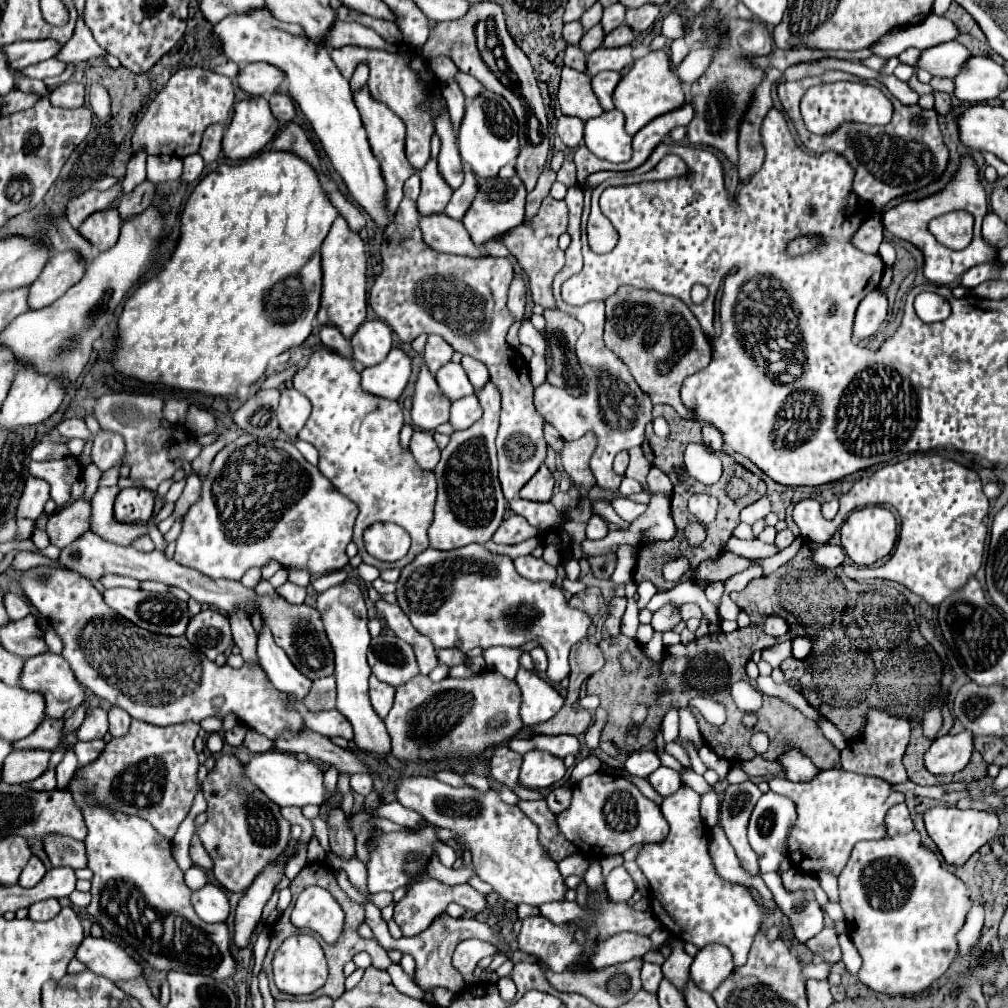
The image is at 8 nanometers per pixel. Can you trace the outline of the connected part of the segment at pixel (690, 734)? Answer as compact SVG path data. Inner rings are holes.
M689 707L679 711L679 739L685 743L691 743L697 751L705 745L703 737L699 735L699 729L697 729L697 719L693 717Z

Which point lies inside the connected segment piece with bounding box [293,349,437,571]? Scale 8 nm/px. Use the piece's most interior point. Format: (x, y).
(357, 436)

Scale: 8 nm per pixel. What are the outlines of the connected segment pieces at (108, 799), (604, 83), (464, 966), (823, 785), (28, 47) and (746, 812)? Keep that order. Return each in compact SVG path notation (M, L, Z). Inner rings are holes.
M133 719L129 731L123 737L113 737L95 763L91 763L87 767L81 767L77 771L77 779L69 787L73 797L75 797L75 801L77 801L77 805L83 807L91 799L103 801L111 809L117 809L117 811L123 811L127 815L137 815L137 817L147 819L163 837L173 839L173 835L177 833L177 827L187 817L187 813L189 813L189 809L193 805L193 799L195 799L195 795L199 791L199 781L197 781L199 761L197 761L197 753L193 749L193 741L195 741L199 729L201 727L197 723L193 723L193 721L157 727L157 725ZM83 791L91 791L91 795L85 797Z
M603 71L603 73L599 73L599 75L595 75L593 79L591 79L591 87L593 87L593 93L597 95L597 99L599 99L599 105L603 107L603 111L611 111L611 109L615 109L615 105L613 105L613 101L611 101L611 95L613 95L613 89L617 87L617 83L619 83L619 73L615 73L615 71Z
M467 939L467 941L461 941L457 947L455 947L455 953L453 953L453 965L461 971L465 983L475 983L477 977L473 975L473 969L475 965L479 963L479 959L487 957L487 955L495 955L497 953L497 947L493 943L483 943L483 941L475 941L475 939Z
M843 769L821 771L815 779L807 781L807 783L793 783L785 777L773 777L771 791L777 795L783 795L783 797L789 797L797 807L797 821L789 833L789 859L797 869L801 869L809 875L817 875L817 871L829 871L833 875L839 875L843 871L843 867L847 865L847 859L849 859L855 843L859 843L863 839L883 839L887 835L885 821L883 821L885 813L895 803L905 801L905 795L899 791L893 791L887 781L883 781L879 777L847 773Z
M39 39L39 41L19 41L3 47L3 53L7 55L7 65L11 71L19 71L27 65L51 59L59 53L61 45L53 39Z
M753 781L729 785L723 795L721 815L719 815L719 825L725 829L725 835L741 861L741 867L751 875L759 875L759 865L755 851L749 847L745 829L747 829L747 819L751 817L751 811L759 797L761 791Z

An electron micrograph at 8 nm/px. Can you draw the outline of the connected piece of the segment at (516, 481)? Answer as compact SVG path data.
M405 197L395 213L395 221L387 231L383 233L381 241L381 265L383 271L377 277L371 295L369 305L377 313L381 321L385 321L403 343L411 343L421 333L435 333L441 335L445 341L453 345L455 351L463 355L471 355L479 361L483 361L489 369L491 381L501 391L501 425L497 431L497 457L499 457L499 481L505 493L505 499L513 499L519 495L521 487L537 473L539 465L545 461L547 443L543 437L543 417L533 407L533 385L529 379L529 371L525 369L525 361L519 353L515 353L507 341L507 329L513 323L511 313L507 311L507 291L513 279L513 265L509 259L499 257L483 257L483 259L467 259L457 255L439 253L425 245L419 229L419 211L415 201Z

